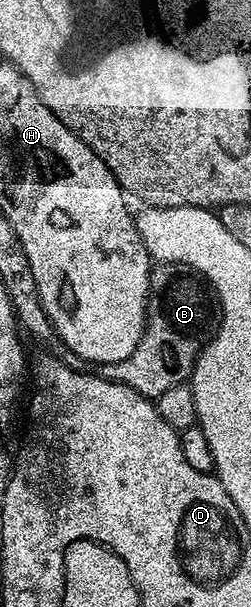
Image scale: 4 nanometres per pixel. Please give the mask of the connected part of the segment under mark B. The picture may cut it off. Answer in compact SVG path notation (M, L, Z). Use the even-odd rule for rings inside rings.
M162 263L152 272L151 279L156 290L152 292L145 332L135 353L131 353L127 361L100 364L99 374L155 401L166 389L171 389L171 385L179 385L192 376L199 353L217 332L221 313L213 288L188 267Z

